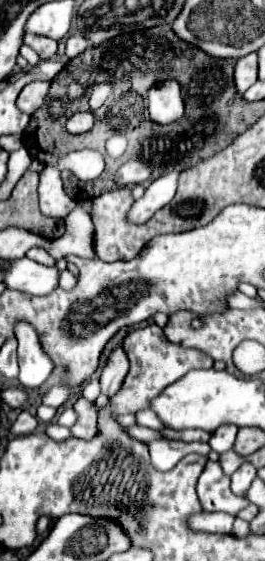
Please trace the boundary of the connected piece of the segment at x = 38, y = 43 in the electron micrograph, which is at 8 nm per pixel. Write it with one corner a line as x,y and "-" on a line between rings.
27,33
25,35
25,45
29,45
31,49
35,49
41,59
51,59
57,53
57,41
49,39
49,37

